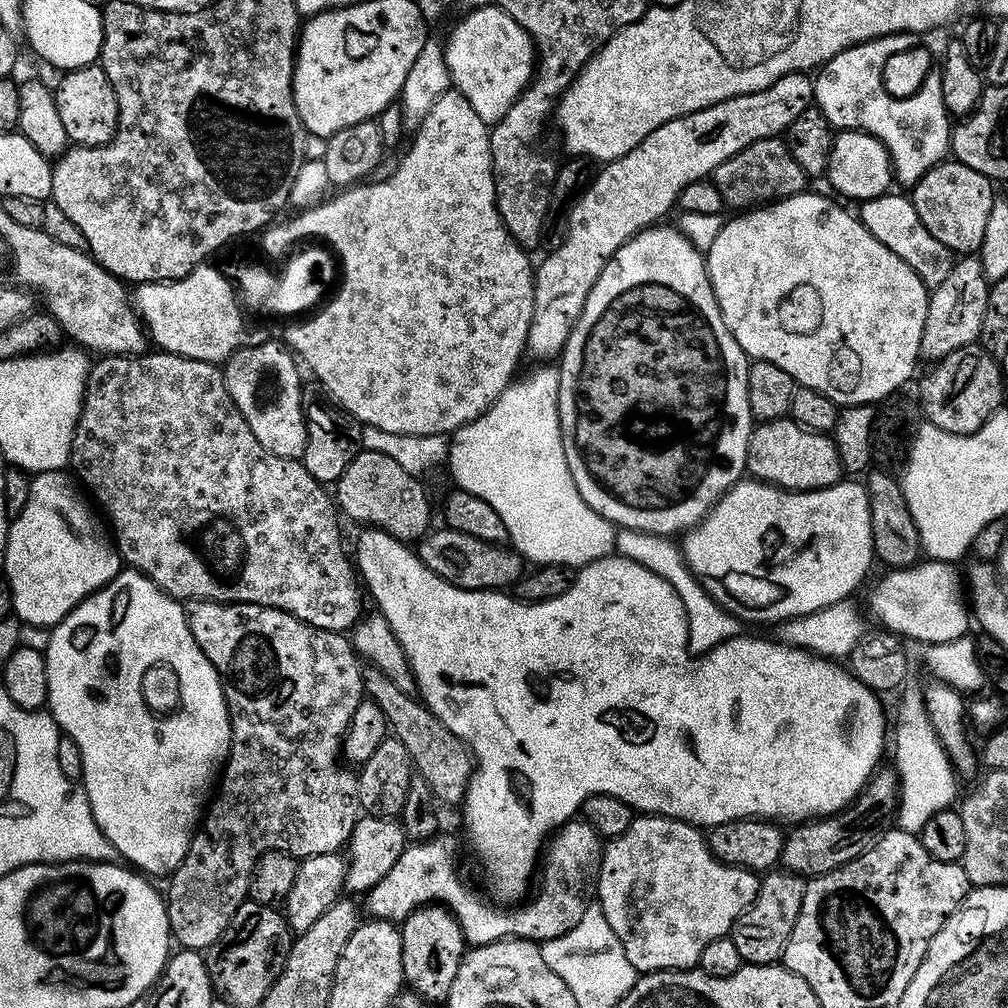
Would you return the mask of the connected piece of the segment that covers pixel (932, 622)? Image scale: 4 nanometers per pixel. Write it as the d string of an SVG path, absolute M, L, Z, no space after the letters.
M921 559L911 567L892 568L872 588L868 596L868 608L877 620L881 629L895 632L897 636L907 641L917 640L920 646L954 642L958 638L968 636L968 620L970 624L970 604L966 599L966 580L956 569L955 563L947 560Z

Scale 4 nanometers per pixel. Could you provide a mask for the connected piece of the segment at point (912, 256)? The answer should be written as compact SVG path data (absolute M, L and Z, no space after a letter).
M888 192L863 201L859 205L858 218L887 249L897 254L915 273L918 273L929 289L937 288L949 274L954 263L954 254L946 246L942 246L926 226L922 225L911 199L907 195L900 196L894 193Z

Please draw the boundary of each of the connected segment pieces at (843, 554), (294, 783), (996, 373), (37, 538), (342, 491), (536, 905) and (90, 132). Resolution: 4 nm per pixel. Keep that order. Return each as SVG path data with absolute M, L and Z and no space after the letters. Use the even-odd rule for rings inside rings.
M741 478L716 505L710 509L708 515L683 537L682 553L688 568L700 581L711 597L719 599L720 591L724 591L732 600L723 601L724 609L737 620L752 624L773 624L779 626L785 620L792 620L796 616L808 616L811 612L822 610L831 604L839 604L849 599L848 595L859 586L868 572L868 567L874 563L870 530L870 502L867 501L867 490L863 483L855 484L855 479L844 478L840 483L829 488L819 488L813 492L790 492L786 488L777 488L775 484L766 484L755 478Z
M189 600L184 604L184 613L188 619L190 634L194 634L194 642L198 642L202 654L210 658L214 670L220 675L220 685L224 688L224 701L228 703L228 717L232 727L232 750L227 760L224 761L222 775L211 797L210 807L202 823L193 832L192 841L182 862L170 874L170 879L167 881L169 884L168 892L166 891L166 903L171 939L175 943L177 940L180 948L207 950L211 944L218 942L218 938L222 938L226 926L230 926L230 918L234 918L234 910L238 910L238 906L242 906L248 899L248 883L252 877L252 871L257 858L264 852L289 852L291 856L303 858L327 852L340 852L347 845L348 837L352 835L356 821L362 815L362 809L358 794L357 773L347 767L340 768L340 759L344 732L350 726L350 718L354 718L354 710L364 696L364 674L361 661L347 635L315 628L277 608L257 604L219 604L213 600Z
M979 343L967 344L946 354L943 360L935 361L931 368L932 372L926 373L920 380L920 396L918 395L918 404L927 423L950 434L965 436L978 431L989 416L1001 411L1006 378L987 347Z
M64 470L35 473L32 476L30 498L26 498L22 514L15 516L8 526L8 541L2 550L4 572L8 575L6 583L12 595L12 611L21 625L33 624L49 630L55 628L62 618L66 618L66 614L70 614L70 610L74 610L74 606L106 586L122 570L122 561L113 537L106 531L101 517L92 513L93 505L84 501L85 493L68 474Z
M357 451L354 462L342 470L334 485L334 500L339 511L368 528L381 528L395 540L419 542L433 527L432 504L423 479L398 466L387 454Z
M568 820L551 833L547 841L546 851L542 856L544 881L541 882L536 897L534 892L531 899L519 906L497 906L487 899L484 901L456 873L455 838L437 834L430 840L409 843L398 862L394 862L394 870L390 870L390 874L386 874L382 882L375 884L363 900L368 907L369 917L393 922L403 922L423 904L442 904L454 914L464 935L465 945L474 948L509 938L543 942L574 930L574 926L578 926L582 919L582 914L586 914L586 910L596 900L604 846L605 841L598 830L594 830L594 826L590 826L587 820Z
M99 63L84 68L69 68L57 84L54 84L58 115L66 129L69 141L82 148L97 148L110 143L118 126L118 98L114 86Z

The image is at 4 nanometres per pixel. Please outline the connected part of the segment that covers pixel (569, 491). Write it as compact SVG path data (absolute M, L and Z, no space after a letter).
M536 367L540 368L534 369L529 376L521 375L506 390L502 390L500 397L477 420L451 433L446 469L452 474L452 480L456 483L453 485L459 491L474 494L498 510L502 522L506 522L511 547L529 565L563 564L579 570L598 558L613 555L618 529L602 518L602 514L595 512L584 501L582 494L578 494L578 486L574 486L574 478L570 474L562 446L558 414L559 367Z

